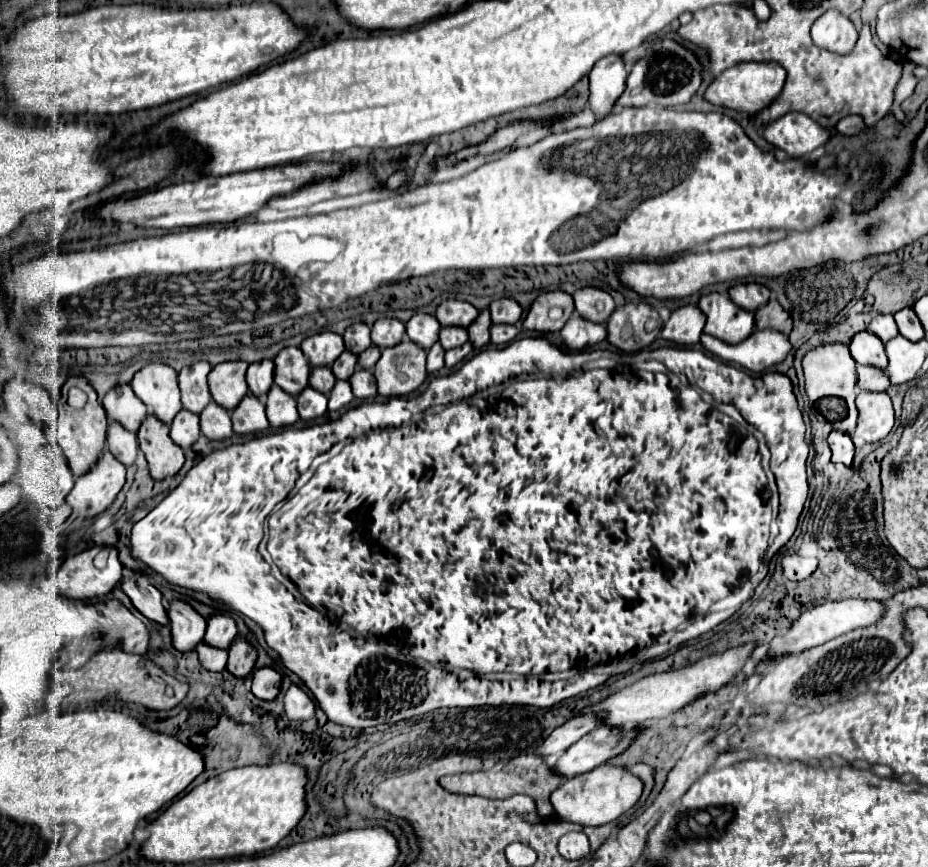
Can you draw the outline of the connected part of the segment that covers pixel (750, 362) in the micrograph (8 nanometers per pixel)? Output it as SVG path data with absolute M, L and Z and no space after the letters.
M755 330L739 344L727 344L709 334L701 334L701 344L721 360L737 362L751 372L763 372L783 362L791 350L789 338L777 330Z

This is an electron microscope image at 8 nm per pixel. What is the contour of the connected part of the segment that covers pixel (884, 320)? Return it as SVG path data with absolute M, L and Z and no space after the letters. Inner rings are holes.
M879 314L879 316L875 316L873 322L869 324L869 332L877 334L879 338L883 338L883 342L887 342L887 340L891 340L891 338L895 338L899 334L897 324L895 324L895 320L893 320L891 314Z

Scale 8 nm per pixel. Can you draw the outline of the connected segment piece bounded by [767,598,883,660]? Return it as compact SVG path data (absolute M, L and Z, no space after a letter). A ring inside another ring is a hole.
M841 600L841 602L825 602L821 606L815 606L807 612L803 612L797 620L793 620L789 632L785 636L775 636L769 644L769 652L767 658L771 660L779 660L785 656L793 656L793 654L801 654L809 648L815 648L827 640L833 640L849 630L855 628L863 628L863 626L871 626L871 622L877 622L877 618L883 612L883 604L875 602L875 600Z

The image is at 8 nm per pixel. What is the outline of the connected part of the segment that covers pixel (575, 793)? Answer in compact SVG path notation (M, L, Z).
M601 764L599 768L567 778L553 794L551 804L559 820L577 822L581 826L603 826L633 808L643 794L643 780L629 772L627 766Z

